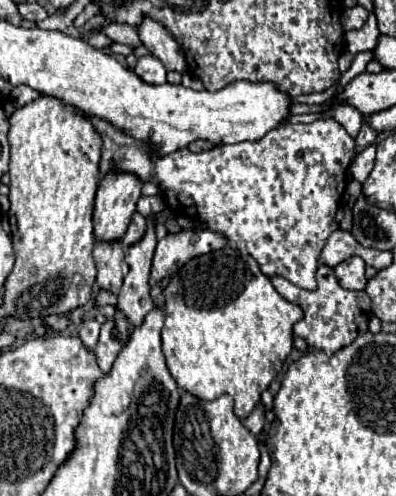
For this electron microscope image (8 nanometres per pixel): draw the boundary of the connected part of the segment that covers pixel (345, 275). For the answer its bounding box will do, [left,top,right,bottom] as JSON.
[335,257,365,289]

